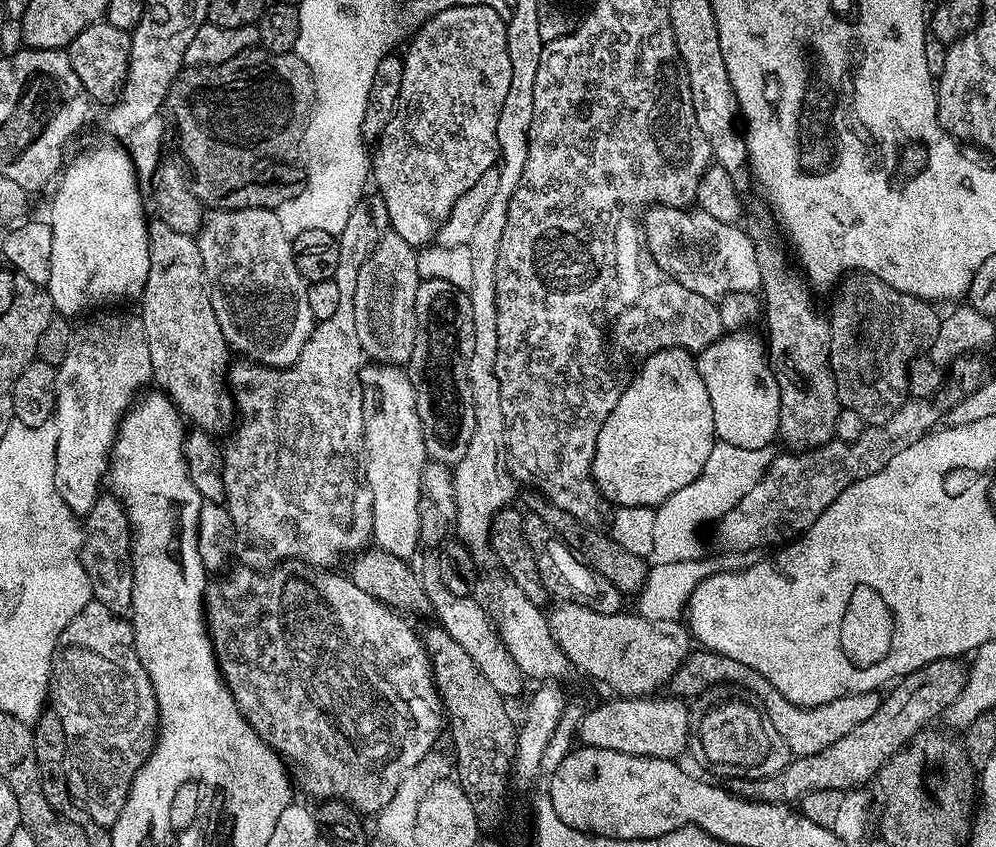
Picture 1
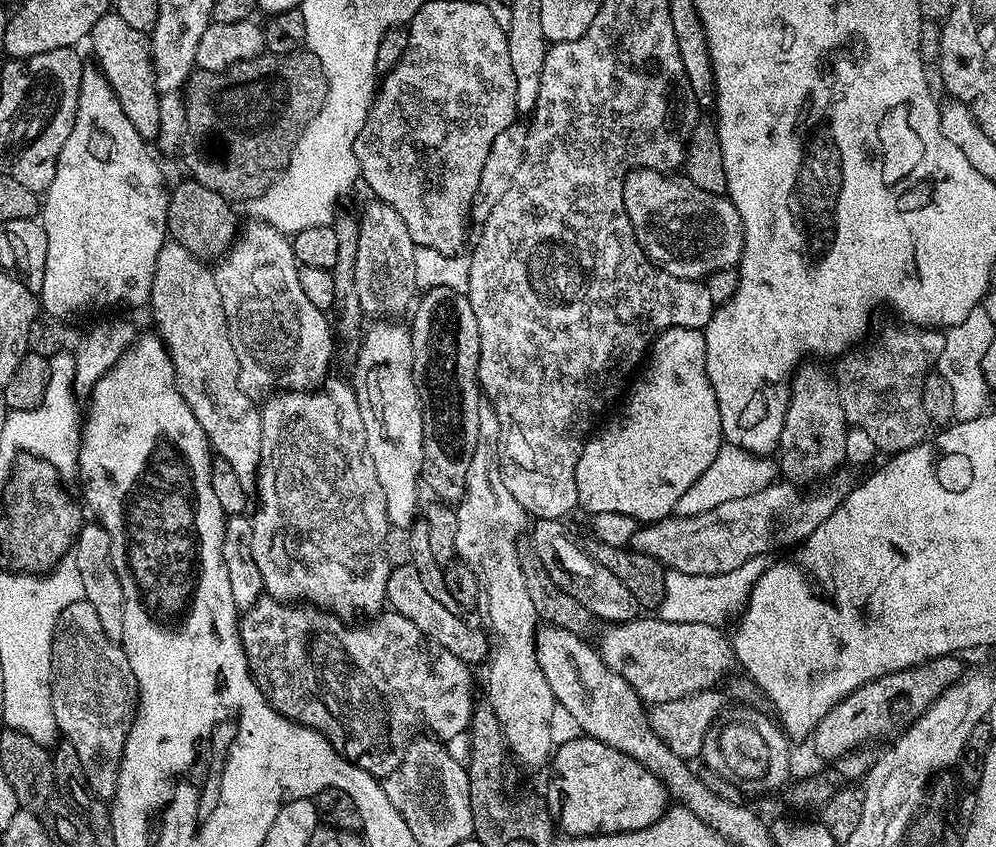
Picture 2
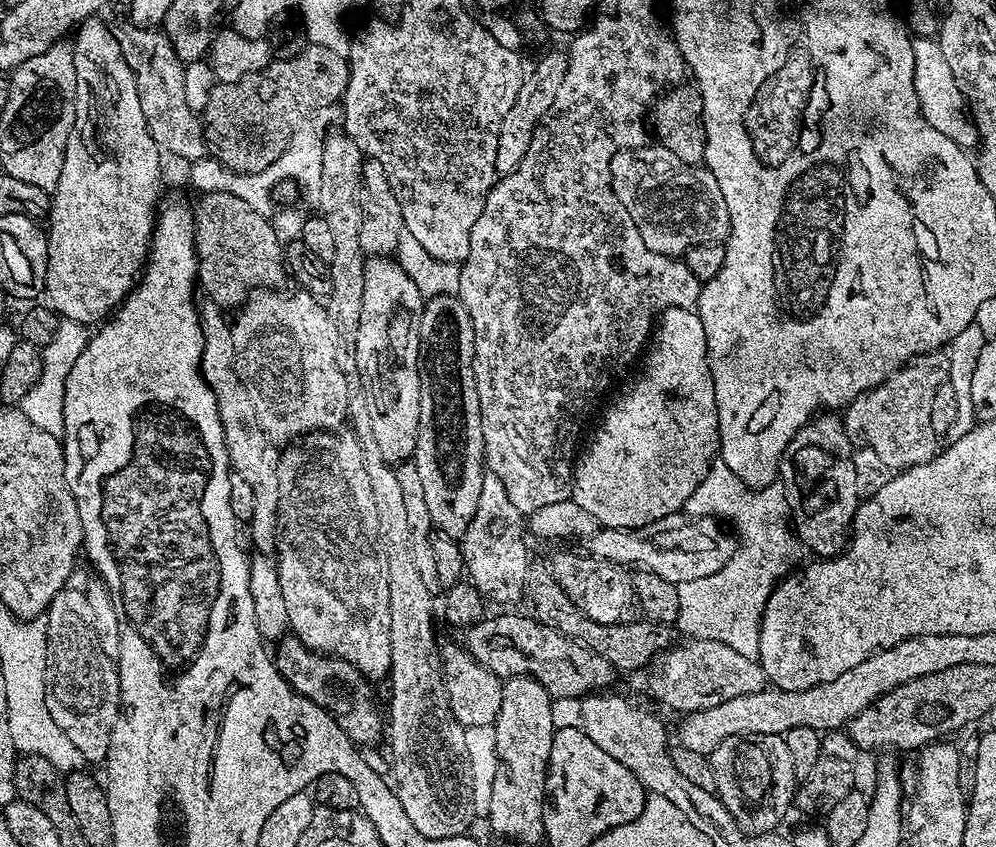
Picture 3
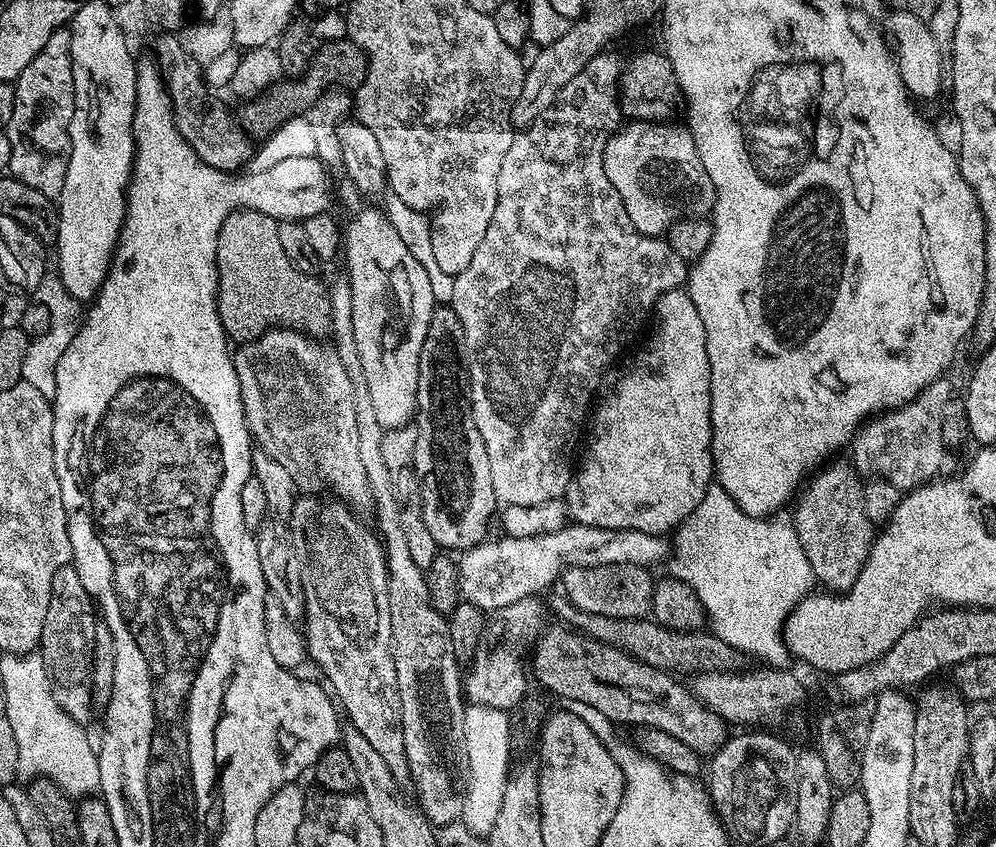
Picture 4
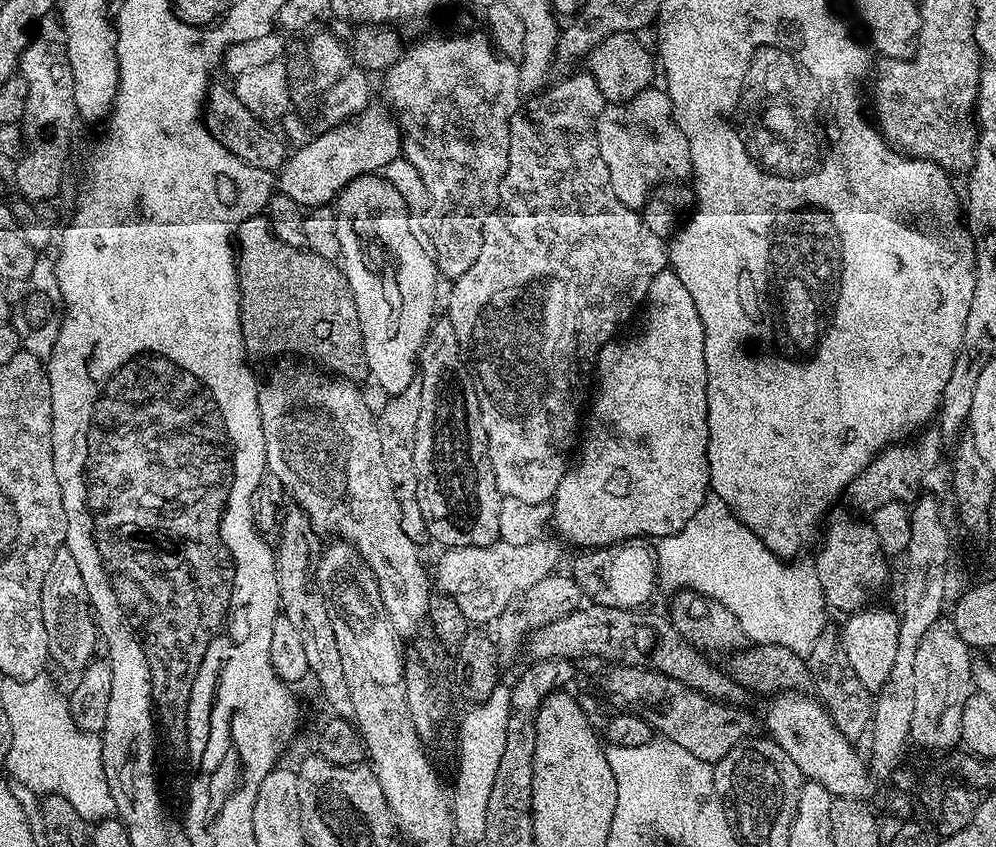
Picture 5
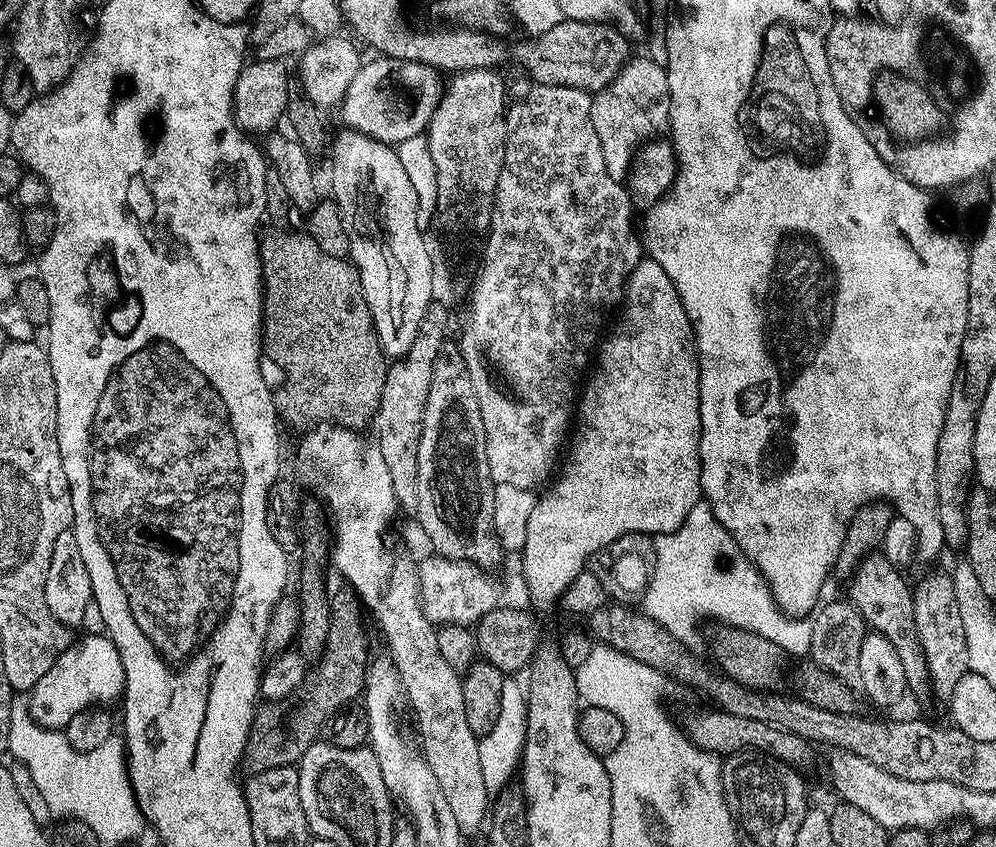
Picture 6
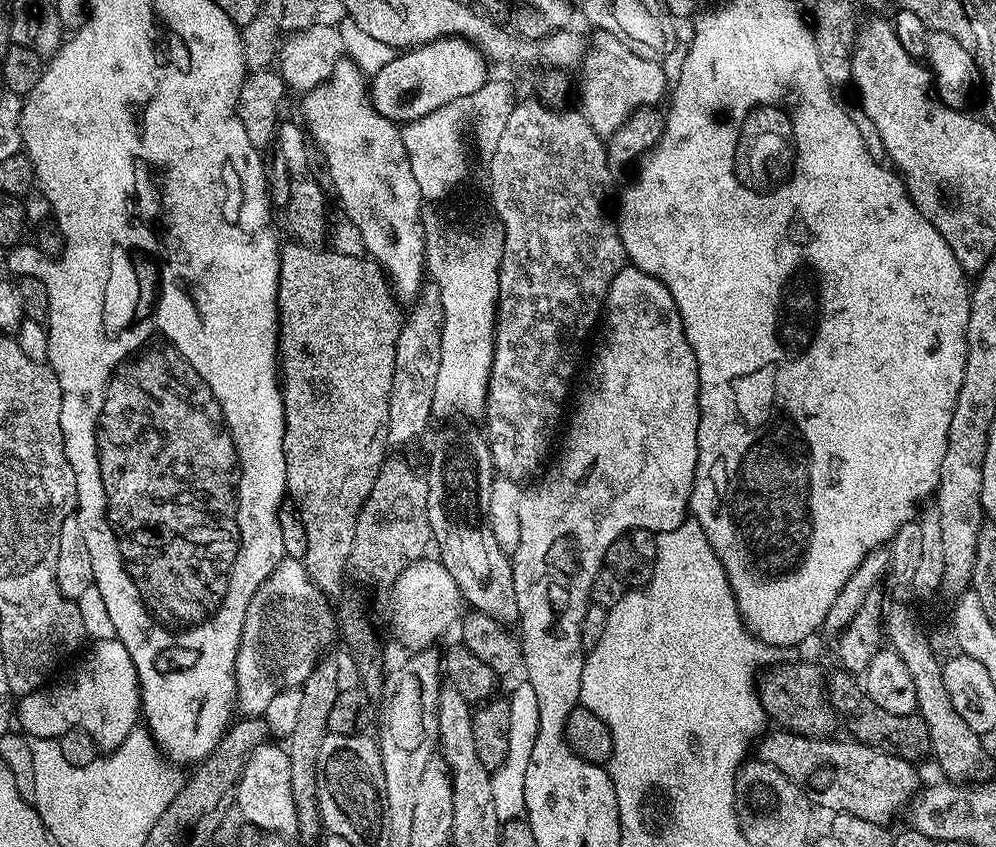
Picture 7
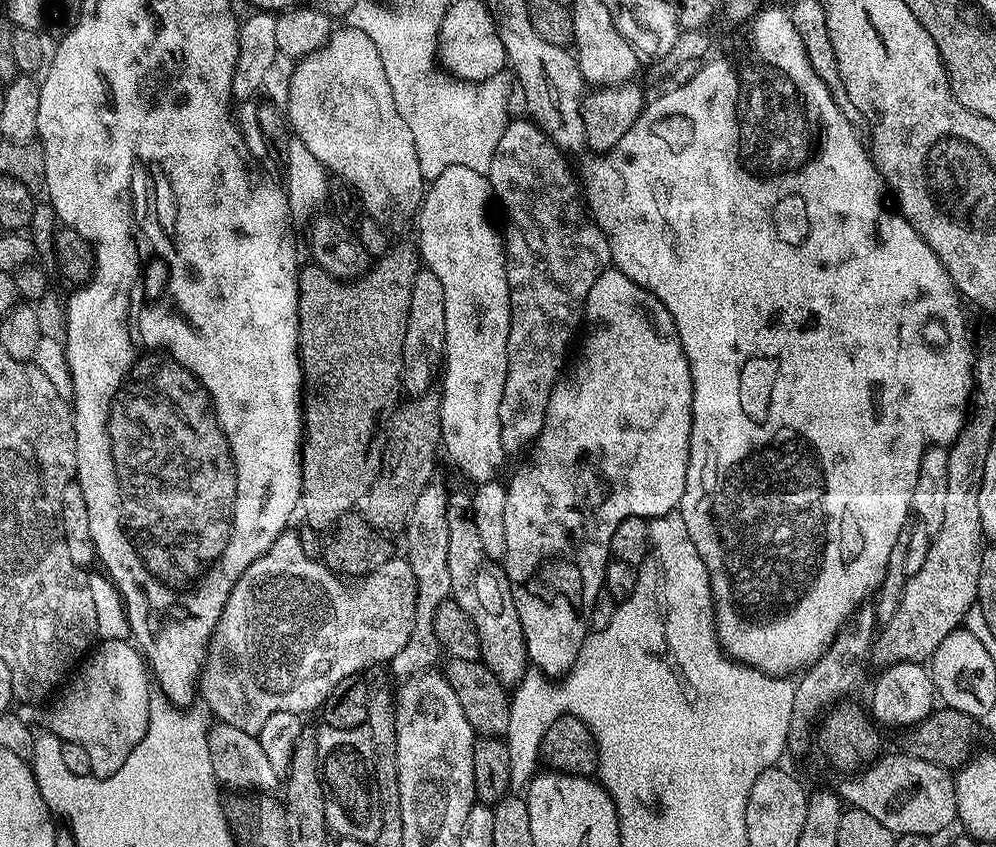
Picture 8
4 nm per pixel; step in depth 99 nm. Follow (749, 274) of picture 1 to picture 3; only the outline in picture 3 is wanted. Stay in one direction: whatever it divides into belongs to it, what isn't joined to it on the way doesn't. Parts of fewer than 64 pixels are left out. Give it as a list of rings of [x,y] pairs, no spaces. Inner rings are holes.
[[[649,142],[643,148],[627,147],[610,162],[612,189],[618,194],[618,202],[626,206],[626,214],[634,222],[642,242],[650,250],[663,256],[683,257],[686,250],[699,244],[719,244],[727,241],[730,234],[730,210],[726,210],[726,198],[714,178],[714,174],[698,164],[687,164],[682,158],[670,154],[659,142]]]

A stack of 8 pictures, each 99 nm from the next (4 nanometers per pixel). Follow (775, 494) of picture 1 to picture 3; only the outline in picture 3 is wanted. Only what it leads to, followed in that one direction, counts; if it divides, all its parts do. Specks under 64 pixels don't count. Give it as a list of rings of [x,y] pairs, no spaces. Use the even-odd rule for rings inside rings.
[[[678,511],[641,528],[601,527],[593,536],[587,537],[586,552],[593,560],[605,565],[653,572],[658,574],[658,578],[666,578],[666,582],[677,585],[694,582],[694,578],[710,578],[710,574],[718,574],[718,570],[730,562],[736,553],[738,540],[724,528],[727,527],[715,516],[691,517]]]

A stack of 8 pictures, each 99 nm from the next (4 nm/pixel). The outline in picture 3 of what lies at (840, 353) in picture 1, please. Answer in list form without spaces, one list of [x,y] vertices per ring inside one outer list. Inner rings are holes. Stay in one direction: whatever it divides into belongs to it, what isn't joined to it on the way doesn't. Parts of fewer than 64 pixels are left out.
[[[947,351],[925,352],[923,356],[909,360],[893,376],[887,376],[877,388],[873,388],[871,392],[863,392],[861,396],[847,404],[842,412],[846,438],[853,446],[875,450],[885,460],[886,466],[894,470],[907,470],[930,462],[936,457],[938,451],[938,445],[936,445],[938,434],[930,422],[930,406],[934,402],[934,394],[937,393],[938,386],[949,383],[949,374],[950,362]]]

